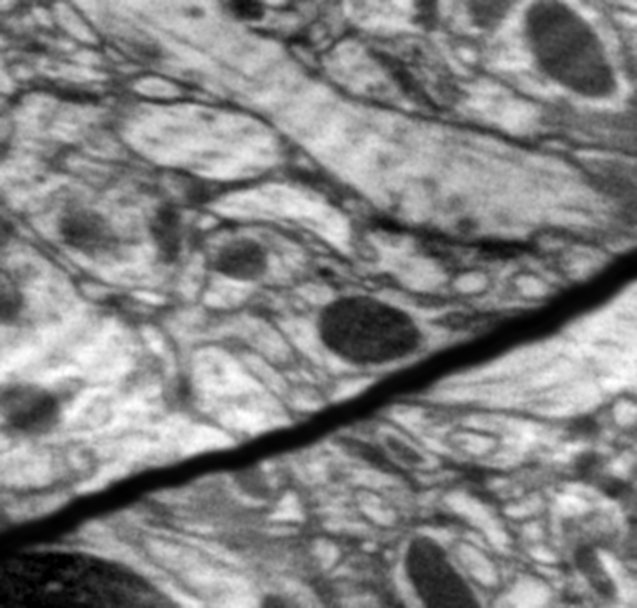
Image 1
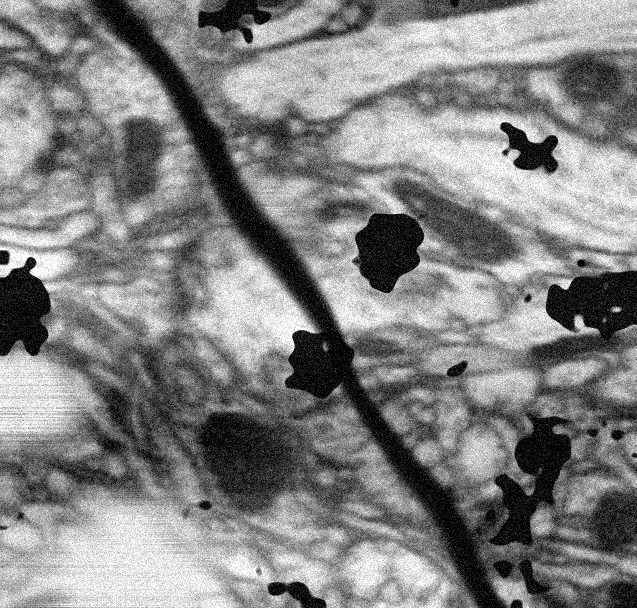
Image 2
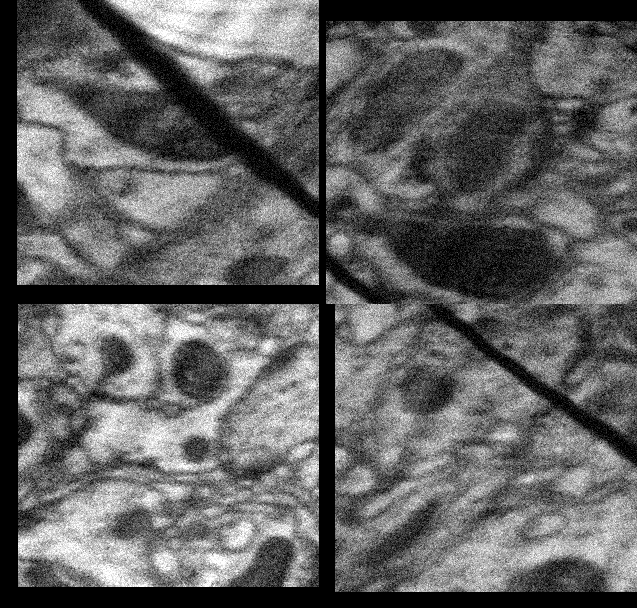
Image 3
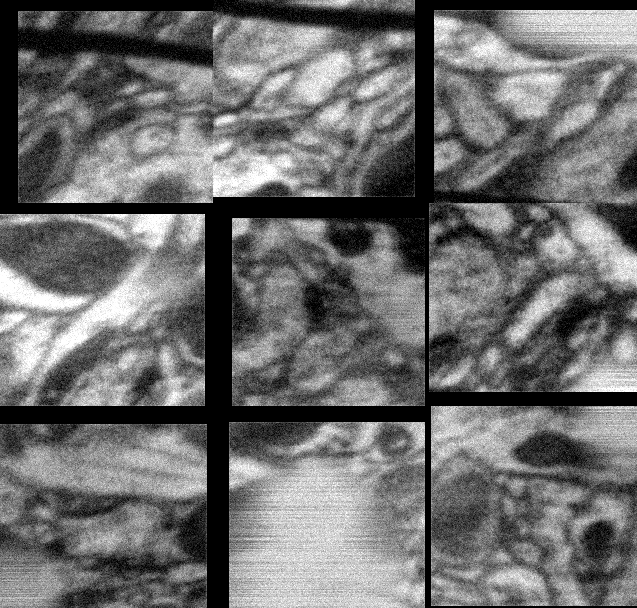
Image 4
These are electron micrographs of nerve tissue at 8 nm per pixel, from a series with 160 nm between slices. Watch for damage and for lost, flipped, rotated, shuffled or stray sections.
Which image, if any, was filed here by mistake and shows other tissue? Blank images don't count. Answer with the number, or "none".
none

